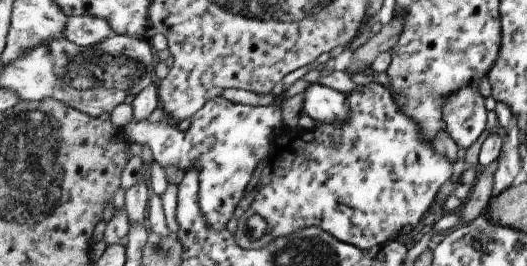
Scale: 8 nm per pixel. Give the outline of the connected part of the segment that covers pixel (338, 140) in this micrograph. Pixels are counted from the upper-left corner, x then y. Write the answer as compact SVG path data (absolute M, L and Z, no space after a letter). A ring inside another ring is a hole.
M371 82L365 86L358 86L355 90L352 90L346 95L347 104L349 105L349 116L347 117L347 120L338 122L337 124L322 122L320 125L316 125L314 129L309 130L304 130L302 128L297 128L297 130L288 129L286 123L284 123L283 107L280 104L250 106L232 103L232 101L224 99L224 97L216 96L194 115L190 120L189 129L185 132L176 129L176 124L165 117L159 123L152 124L148 123L146 120L139 122L133 117L129 123L123 127L122 131L132 143L135 142L141 145L148 145L154 155L154 161L158 162L162 167L175 165L184 173L188 170L194 170L197 167L200 180L200 193L198 193L198 197L201 199L200 203L202 211L207 217L211 228L214 228L216 231L224 229L226 225L228 225L228 221L232 219L233 215L234 219L240 220L238 223L238 231L235 233L237 242L247 250L259 250L260 248L270 246L273 242L276 242L277 239L292 236L296 234L297 231L305 230L307 227L312 226L321 227L324 231L330 232L334 237L337 237L343 242L354 244L363 250L372 250L378 246L386 245L388 242L398 239L400 235L406 235L414 229L414 225L420 221L420 217L428 211L428 207L430 207L430 203L432 203L432 199L434 199L438 187L452 175L452 165L450 165L450 161L448 161L442 153L436 151L436 147L432 145L430 140L421 139L421 133L419 132L417 123L403 112L403 109L395 100L395 95L391 92L389 87L384 87L384 85L381 85L380 83ZM260 165L262 165L261 171L263 176L260 178L259 184L254 186L254 173L256 173L256 167L260 167ZM255 189L257 189L257 194L255 195L256 199L254 199L254 203L250 205L250 210L244 211L241 203L244 203L247 200L247 196L250 196L251 192L254 192ZM255 213L264 217L267 228L266 234L260 240L252 241L252 239L248 237L250 231L246 231L246 223L243 219L248 219L250 215L254 215Z

